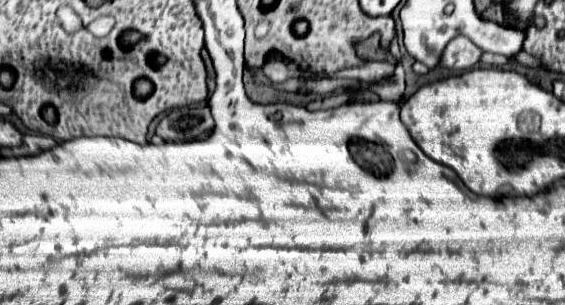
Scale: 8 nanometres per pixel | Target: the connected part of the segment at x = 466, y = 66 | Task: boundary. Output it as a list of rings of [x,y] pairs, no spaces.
[[[456,36],[448,42],[440,66],[454,70],[470,70],[480,62],[480,58],[482,50],[476,44],[472,44],[466,36]]]

